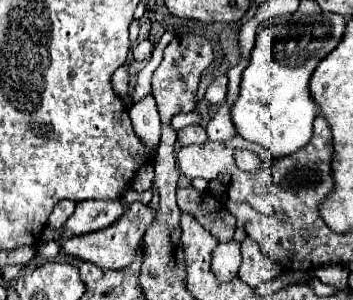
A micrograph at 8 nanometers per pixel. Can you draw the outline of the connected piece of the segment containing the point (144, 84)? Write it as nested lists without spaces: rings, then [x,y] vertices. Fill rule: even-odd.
[[[166,31],[156,45],[149,63],[140,71],[137,79],[137,85],[135,86],[134,92],[131,94],[131,98],[134,103],[140,101],[146,95],[151,93],[151,79],[153,73],[162,61],[165,47],[174,37],[174,33]]]

